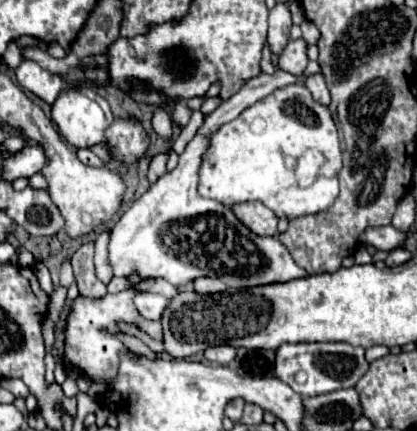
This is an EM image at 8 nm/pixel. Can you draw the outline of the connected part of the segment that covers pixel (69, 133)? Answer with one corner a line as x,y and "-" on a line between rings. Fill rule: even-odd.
86,83
60,91
58,99
52,103
50,117
58,125
58,131
62,133
62,137
70,145
74,145
76,149
104,143
104,129
114,121
114,115
110,111
108,101
96,91
96,87
86,85

